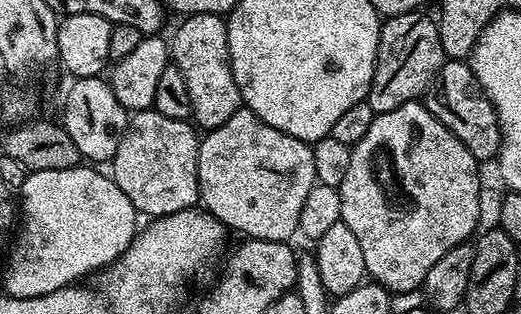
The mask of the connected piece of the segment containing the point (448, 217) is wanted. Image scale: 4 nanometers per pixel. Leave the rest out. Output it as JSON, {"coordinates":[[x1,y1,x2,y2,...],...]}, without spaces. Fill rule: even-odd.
{"coordinates":[[419,101,401,104,392,112,376,114,373,125,369,125,369,133,365,133,365,137,361,137,361,141,357,141,350,150,349,167,345,172,344,180,338,187,340,220,353,233,353,237,357,237,357,245,361,245,361,254,365,257,367,275,376,284,391,293,411,291,414,287,415,290,422,288,425,273,429,273,429,269,433,269,433,265,437,265,437,261,441,261,441,257,445,257,445,253,449,253,449,249,468,242,476,234,475,226,479,223,480,164,473,157,473,153,469,153,469,149,465,149,465,145,461,145,457,136,449,129,445,129,445,125,441,125,441,121,437,121,437,117,433,117,433,113,429,113,429,109,425,109,422,102]]}

